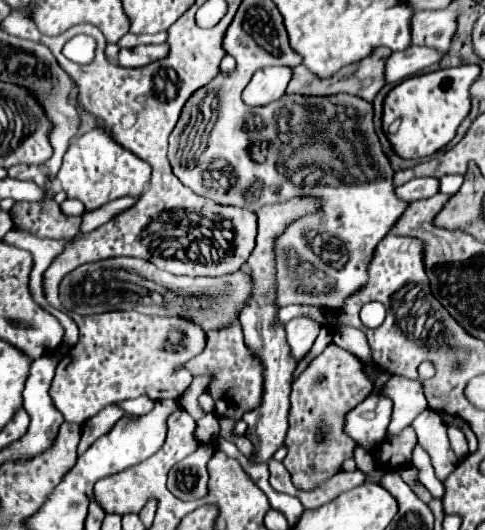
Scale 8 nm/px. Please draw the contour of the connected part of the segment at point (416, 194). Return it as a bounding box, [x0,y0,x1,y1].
[396,178,440,202]

